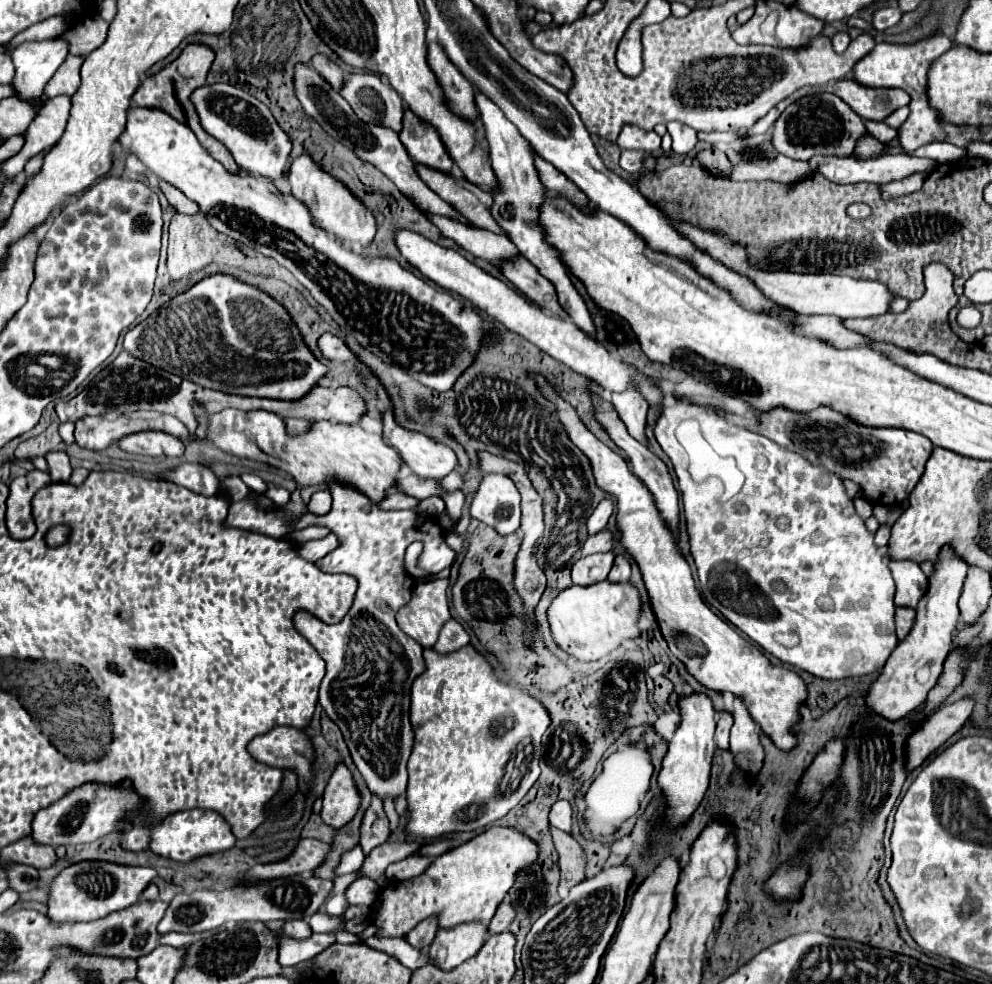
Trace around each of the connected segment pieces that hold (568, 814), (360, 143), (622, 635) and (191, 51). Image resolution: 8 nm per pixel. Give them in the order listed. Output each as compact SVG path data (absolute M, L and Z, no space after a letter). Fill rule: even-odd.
M556 801L550 809L550 825L570 833L570 827L572 827L572 809L570 809L570 803L568 801Z
M296 63L294 67L294 93L296 99L300 101L304 113L308 117L312 117L316 123L320 123L320 127L334 137L336 141L340 141L342 145L346 145L348 149L352 149L362 161L372 163L378 171L382 171L404 195L412 195L412 199L416 199L416 203L420 203L422 211L436 211L436 215L456 215L456 219L464 219L452 205L444 203L434 191L430 191L426 187L426 183L416 175L414 171L414 163L408 155L408 151L404 149L404 145L398 139L398 133L382 127L382 125L374 125L374 123L364 123L354 111L352 107L342 99L342 95L308 63Z
M608 581L590 587L572 585L560 591L548 607L548 623L554 643L578 661L598 661L612 653L622 641L640 635L636 625L640 615L640 595L632 585L614 585Z
M190 43L190 45L186 45L186 47L182 49L182 53L180 53L174 61L170 61L168 65L164 65L158 73L146 77L146 79L140 83L140 87L136 89L136 93L132 95L132 101L134 101L136 105L140 105L140 107L160 109L160 111L172 115L176 121L182 121L184 125L188 125L188 127L194 131L194 135L198 137L200 145L202 145L216 161L220 161L230 173L240 175L242 169L236 165L236 161L234 161L234 157L230 155L230 151L224 149L224 145L220 145L216 139L212 139L212 137L200 127L200 123L198 123L198 119L196 119L196 111L194 111L192 103L188 101L188 95L190 95L196 87L202 87L202 85L206 83L206 73L208 73L208 69L210 69L212 61L214 61L214 49L212 49L212 47L202 45L202 43Z

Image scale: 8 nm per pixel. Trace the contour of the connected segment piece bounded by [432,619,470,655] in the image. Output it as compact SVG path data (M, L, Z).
M450 619L444 627L442 627L442 631L440 631L440 637L438 637L438 641L436 641L436 645L432 647L436 653L442 653L442 655L446 655L446 653L452 653L452 651L458 651L460 647L464 647L464 645L468 645L468 633L464 631L464 627L456 621L456 619Z

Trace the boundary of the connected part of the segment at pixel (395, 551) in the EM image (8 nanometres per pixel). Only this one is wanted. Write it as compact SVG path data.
M330 485L334 505L330 513L317 516L310 512L302 516L292 525L292 529L304 529L310 525L322 525L328 527L340 541L340 545L316 561L316 565L324 573L348 573L358 579L358 591L356 599L346 613L346 617L340 623L328 625L317 619L306 609L296 611L294 615L294 627L312 643L312 647L320 653L320 657L326 661L326 677L320 685L320 705L324 707L326 715L340 727L344 741L350 749L350 755L362 773L362 777L368 783L370 791L376 791L376 795L400 795L406 791L406 761L412 751L414 733L408 719L410 709L410 685L416 675L424 671L424 659L422 659L422 647L410 639L398 625L396 625L396 611L410 599L412 585L408 581L408 573L404 571L404 551L412 541L422 541L426 547L432 547L434 555L434 573L448 569L454 563L456 553L446 545L444 529L436 521L436 517L424 517L414 515L412 511L380 511L374 501L370 501L360 491L346 487L346 485Z

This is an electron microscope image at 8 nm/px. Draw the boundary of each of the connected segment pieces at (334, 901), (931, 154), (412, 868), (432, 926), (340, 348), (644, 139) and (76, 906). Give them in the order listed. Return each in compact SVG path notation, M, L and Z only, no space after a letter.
M345 893L341 895L336 895L328 900L324 906L326 913L330 915L343 915L346 909L349 907L349 904L346 900Z
M934 142L924 145L909 155L939 161L940 164L956 161L966 156L966 151L946 142Z
M406 857L400 863L394 863L392 867L386 869L386 877L390 879L408 879L408 877L416 877L420 875L422 869L426 869L430 865L432 859L428 857Z
M424 919L422 923L418 923L404 939L414 947L414 949L426 949L434 935L436 935L438 927L436 927L436 919Z
M324 333L318 339L318 349L322 351L324 359L328 359L328 361L342 361L342 363L354 361L354 355L350 353L350 349L332 333Z
M624 127L618 137L620 149L636 149L636 151L658 151L660 149L660 135L654 131L644 131L638 127Z
M80 861L62 869L50 883L48 917L62 921L92 921L110 913L110 909L124 909L138 901L146 885L156 877L152 867L134 867L106 861Z

